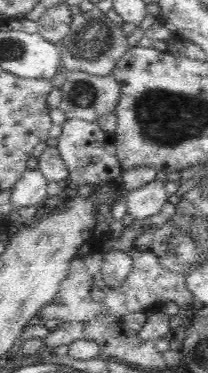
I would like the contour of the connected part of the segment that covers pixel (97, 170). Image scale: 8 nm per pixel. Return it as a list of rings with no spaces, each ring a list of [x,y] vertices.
[[[67,119],[63,123],[62,135],[59,137],[58,149],[62,160],[69,169],[67,182],[74,187],[101,184],[109,181],[119,181],[123,167],[118,160],[116,150],[116,135],[104,131],[98,121],[83,121],[80,119]]]

